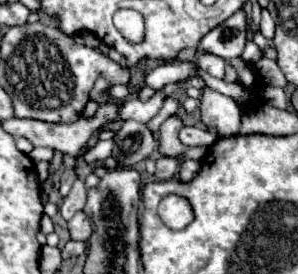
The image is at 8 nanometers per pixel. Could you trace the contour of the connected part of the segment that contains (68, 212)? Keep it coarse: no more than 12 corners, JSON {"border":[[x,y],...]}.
{"border":[[78,178],[76,194],[68,194],[58,208],[70,220],[86,204],[86,186]]}

